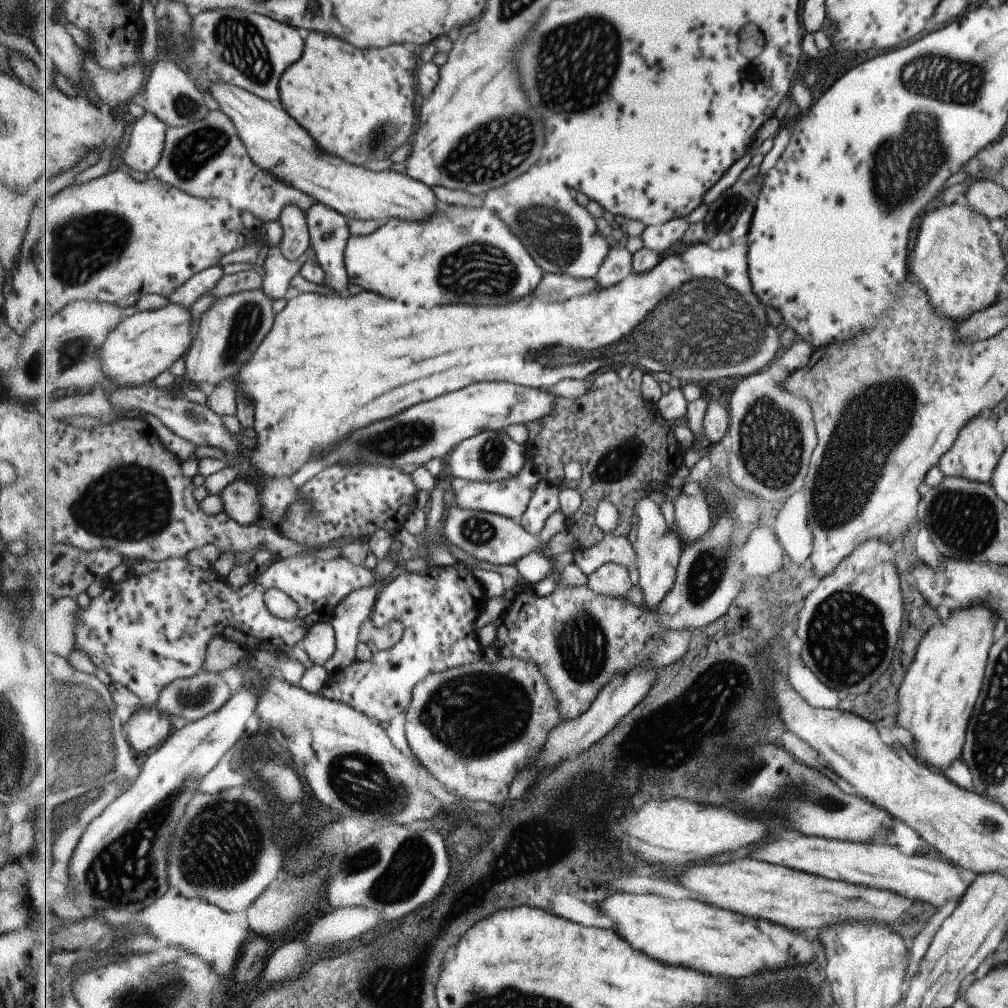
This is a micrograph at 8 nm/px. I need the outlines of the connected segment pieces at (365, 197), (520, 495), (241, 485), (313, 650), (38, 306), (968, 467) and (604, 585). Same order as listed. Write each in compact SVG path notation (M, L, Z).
M211 82L211 98L219 104L219 111L225 112L249 151L255 164L289 186L313 197L325 206L335 208L349 220L386 222L393 217L418 221L434 215L439 201L433 190L423 180L409 175L397 174L393 170L372 172L367 168L357 168L341 158L325 154L315 144L315 139L278 104L249 92L229 82Z
M528 467L517 476L500 481L470 481L456 490L457 505L467 510L487 511L519 520L526 514L537 485L537 476Z
M249 478L234 479L219 494L223 513L237 520L242 526L253 525L261 517L261 500L257 492L257 484Z
M331 622L315 623L301 644L314 664L323 665L336 653L336 632Z
M123 170L113 171L112 173L103 176L89 176L83 182L79 182L77 185L71 188L66 188L61 192L58 192L55 196L49 198L41 198L39 202L35 202L33 210L31 210L31 216L27 220L27 226L25 234L23 234L23 240L21 242L18 263L14 266L11 278L8 279L8 286L5 291L5 300L2 305L2 320L15 332L19 337L23 336L23 332L29 330L29 326L35 322L35 320L41 320L42 317L48 317L49 320L55 314L60 314L61 310L68 306L71 302L77 300L97 300L97 302L105 302L105 304L115 304L119 300L123 300L125 296L139 296L143 293L161 295L167 300L169 296L181 288L183 284L189 282L193 276L205 271L206 269L219 265L219 260L230 254L233 250L239 250L239 248L247 248L249 244L255 242L256 239L259 242L265 242L265 238L260 236L260 229L247 229L243 228L243 222L241 222L241 211L237 210L228 199L225 197L219 198L197 198L191 196L191 194L185 192L183 189L179 189L175 186L165 184L162 180L150 174L149 179L145 182L137 182L135 178L131 178L131 174L123 172Z
M990 412L982 413L965 422L953 444L939 457L937 466L946 477L963 477L980 483L989 483L992 470L1003 449L1001 432L997 430L994 415Z
M605 563L589 576L589 580L590 587L606 597L624 599L633 588L629 569L621 563Z

